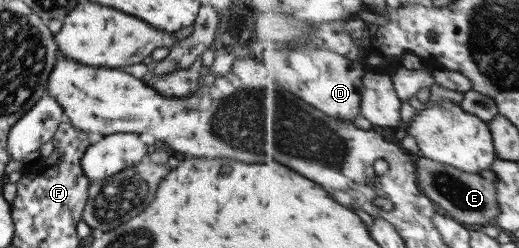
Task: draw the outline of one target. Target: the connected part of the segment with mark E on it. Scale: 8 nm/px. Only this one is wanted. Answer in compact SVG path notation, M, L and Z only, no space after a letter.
M425 156L416 157L416 167L420 189L439 206L443 213L460 223L487 225L501 214L497 200L495 182L483 178L469 168L456 169Z

